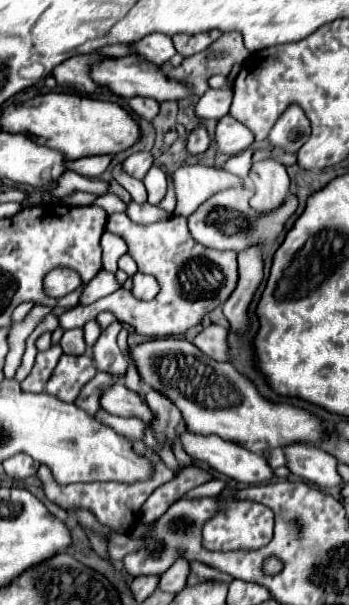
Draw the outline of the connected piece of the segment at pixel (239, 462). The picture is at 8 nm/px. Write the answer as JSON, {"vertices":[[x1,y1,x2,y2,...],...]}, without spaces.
{"vertices":[[183,433,181,435,183,447,187,451,187,455,191,455,191,459,195,459,197,463,207,463,213,471,237,481,237,483,245,483,245,485,261,485,267,483,275,477,273,467,269,467,267,459,263,455,245,451,243,447,237,447,217,435,191,435,191,433]]}

